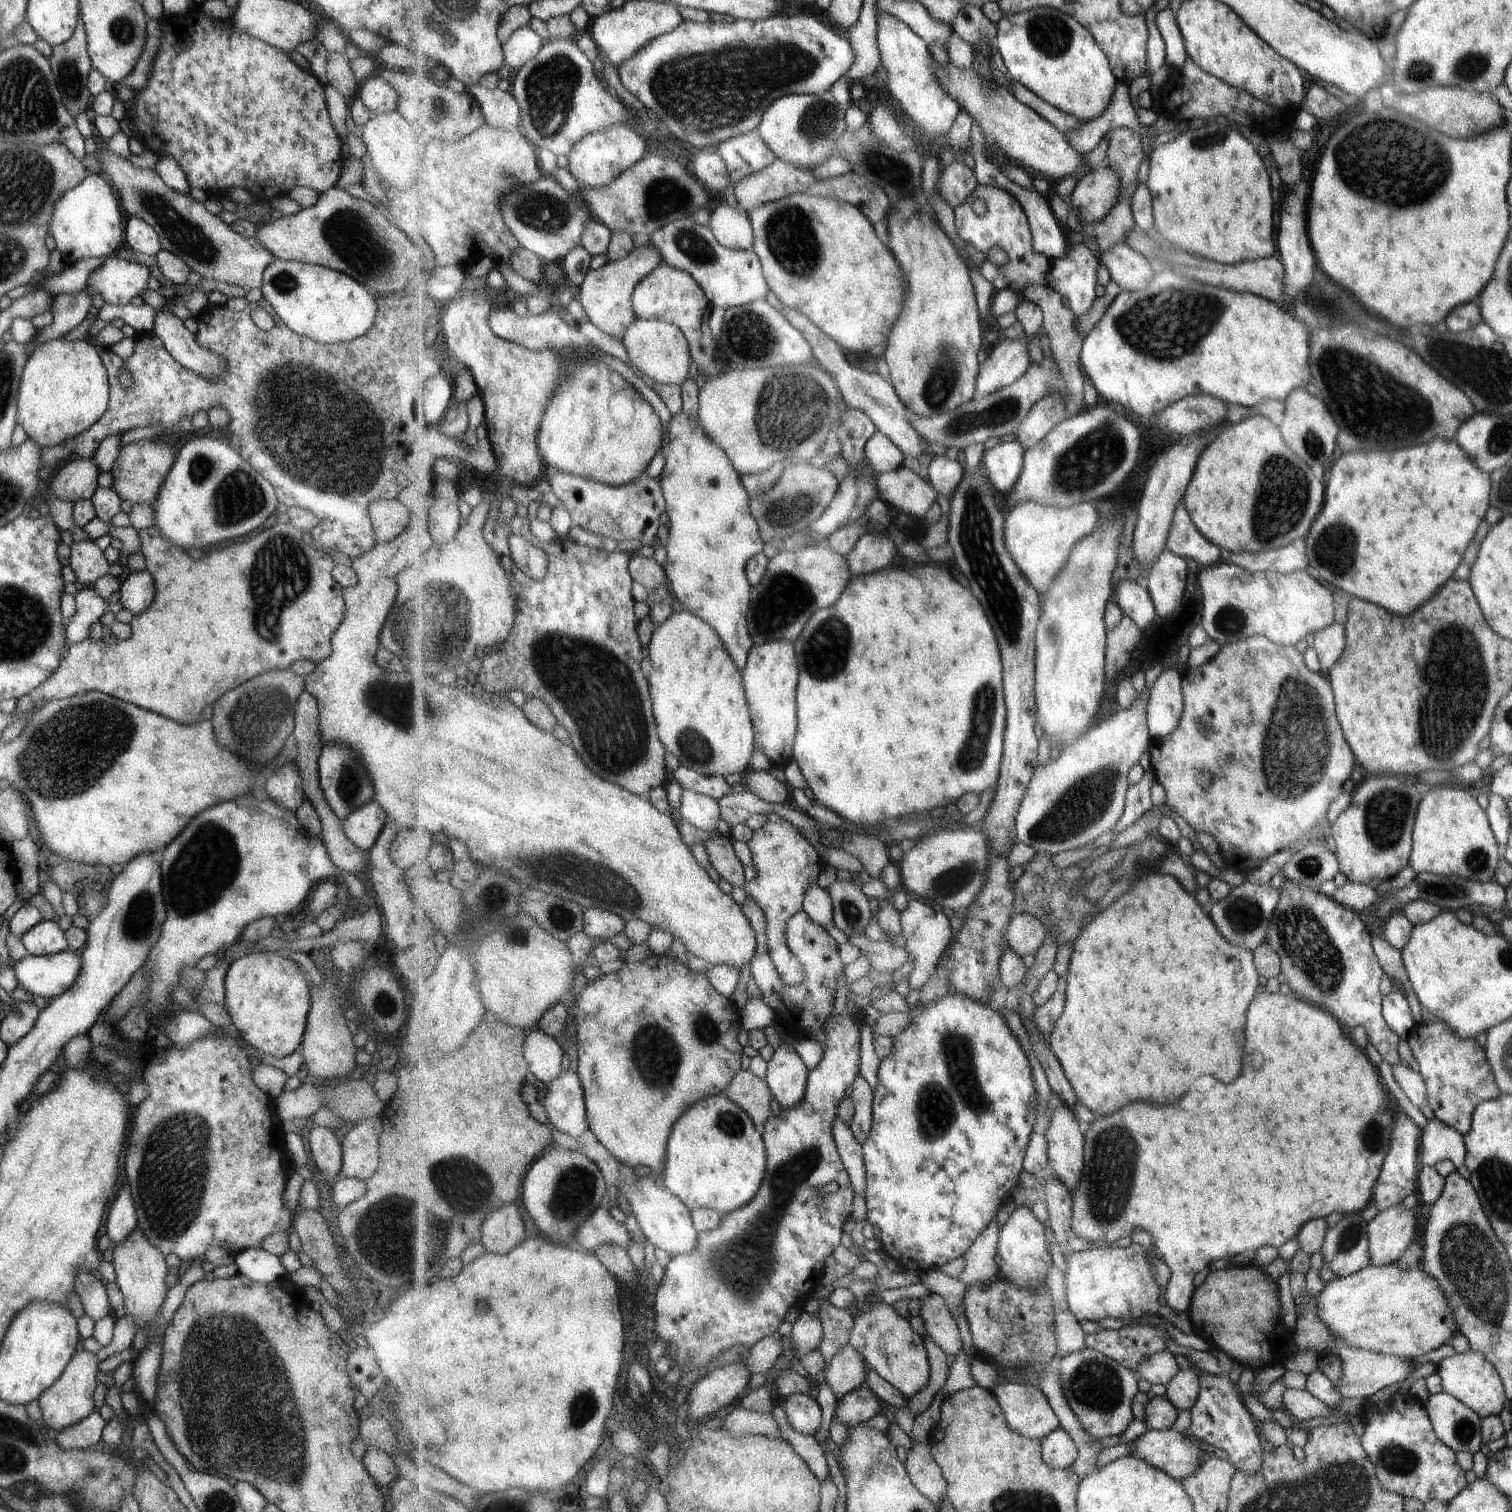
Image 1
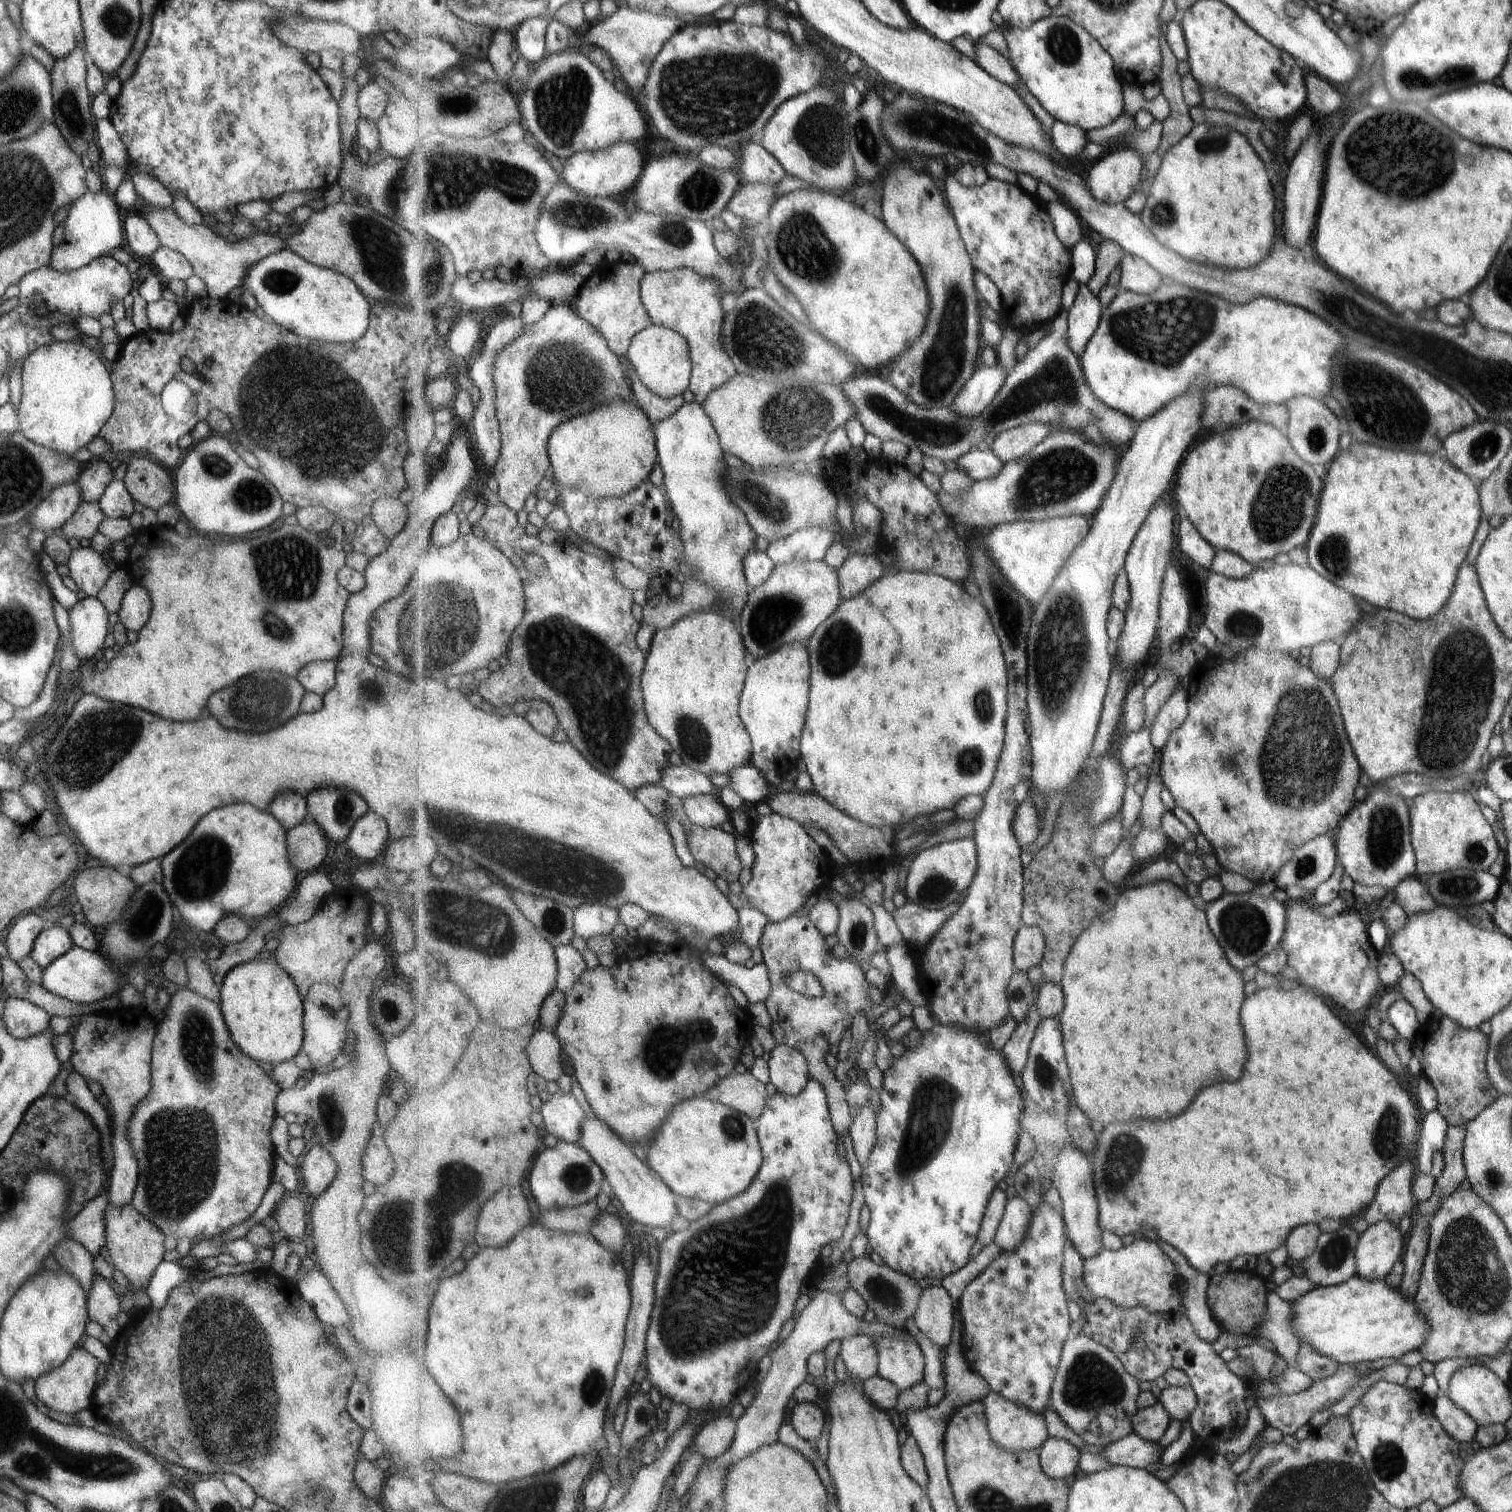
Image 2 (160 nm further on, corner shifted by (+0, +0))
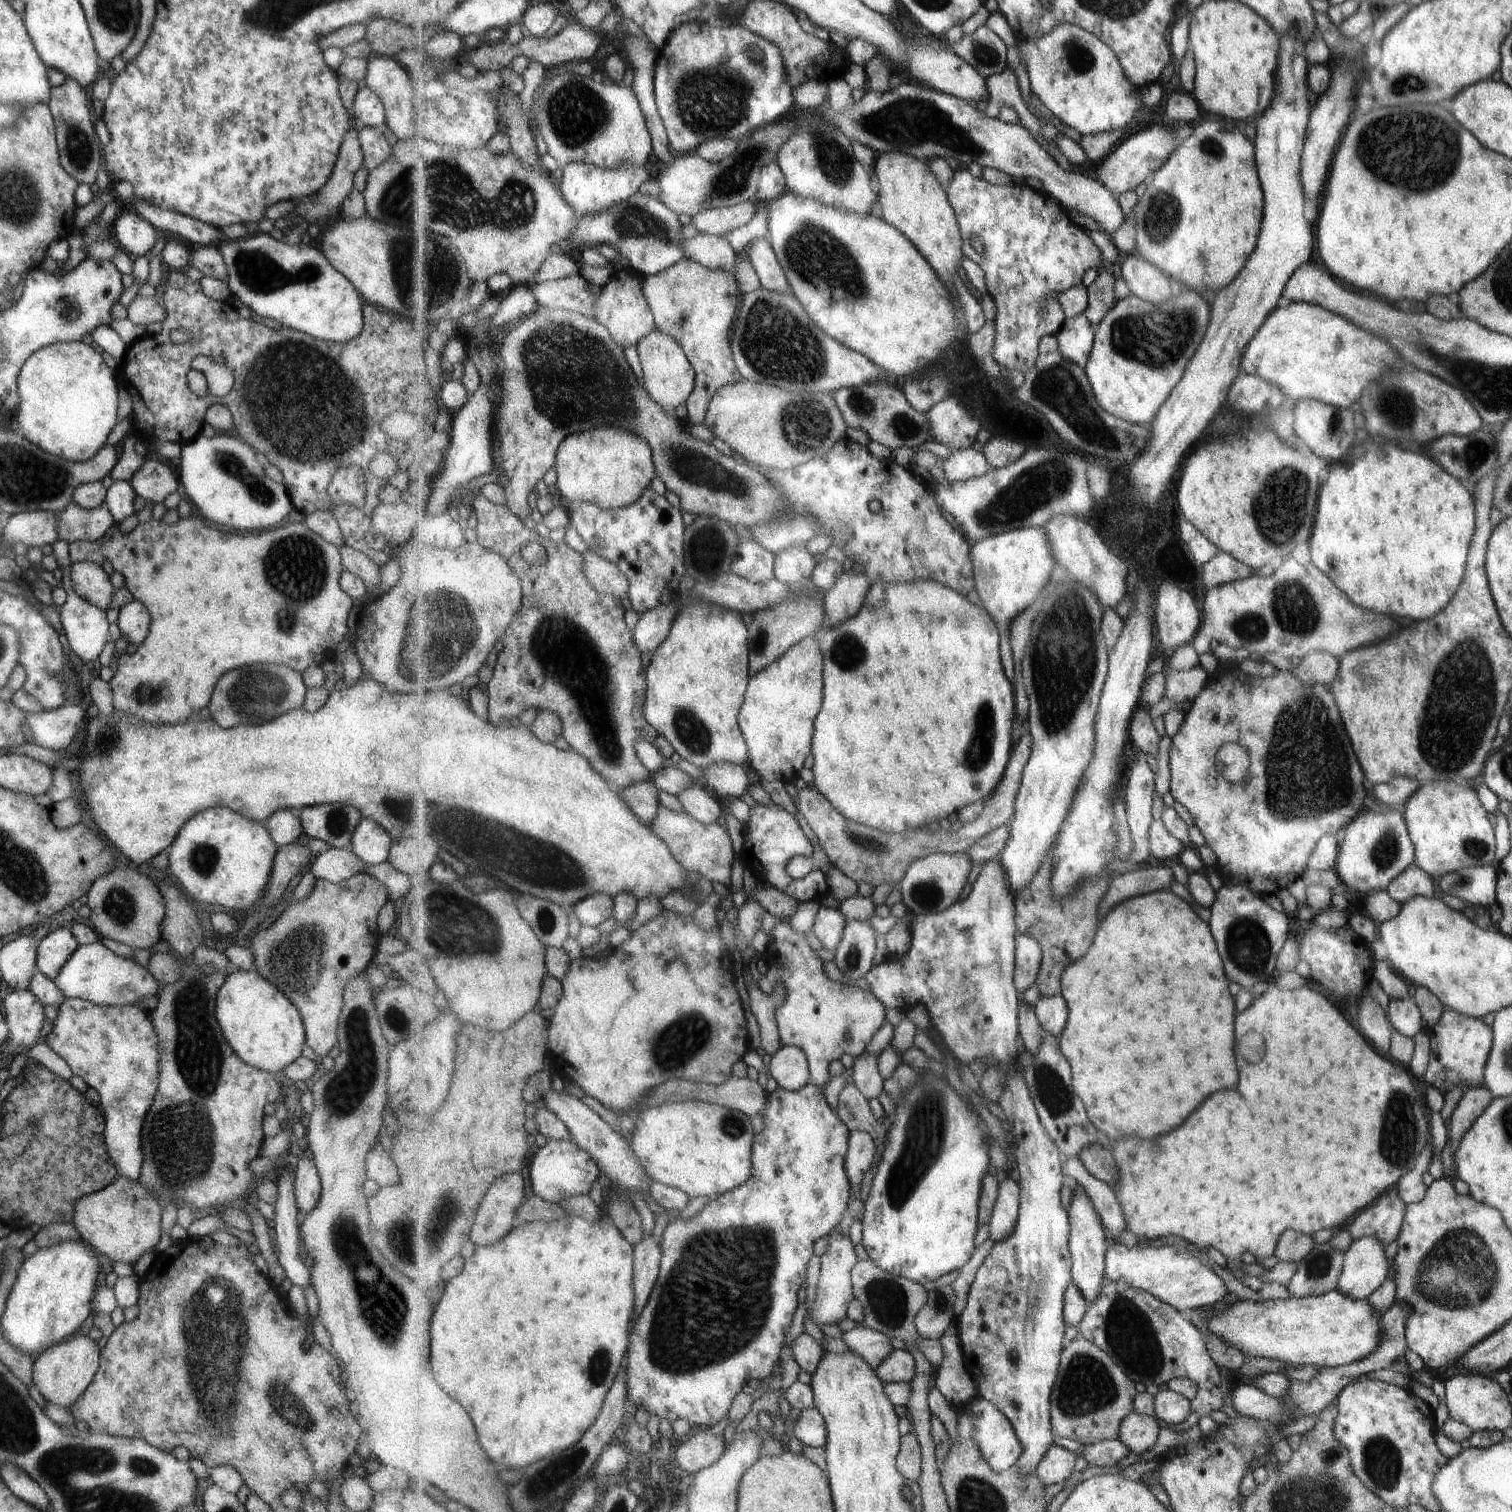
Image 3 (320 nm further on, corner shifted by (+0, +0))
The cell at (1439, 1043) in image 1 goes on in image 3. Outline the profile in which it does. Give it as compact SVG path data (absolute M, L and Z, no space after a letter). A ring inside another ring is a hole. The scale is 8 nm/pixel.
M1443 1008L1438 1021L1423 1030L1429 1038L1430 1049L1427 1068L1422 1076L1429 1086L1436 1089L1445 1086L1450 1091L1459 1082L1463 1082L1463 1092L1469 1087L1483 1085L1484 1066L1492 1047L1492 1032L1489 1026L1481 1019L1466 1017L1454 1010Z

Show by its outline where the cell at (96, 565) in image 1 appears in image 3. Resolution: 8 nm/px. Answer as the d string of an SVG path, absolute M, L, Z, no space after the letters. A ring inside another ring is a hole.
M91 561L71 562L70 581L74 593L106 612L114 593L109 576Z

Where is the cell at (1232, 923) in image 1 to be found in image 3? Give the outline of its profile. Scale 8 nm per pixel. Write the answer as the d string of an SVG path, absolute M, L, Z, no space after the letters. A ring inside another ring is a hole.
M1221 885L1215 891L1215 900L1208 909L1208 924L1217 942L1217 950L1221 950L1221 962L1225 962L1225 976L1248 990L1257 982L1271 979L1275 974L1277 953L1287 936L1290 915L1271 909L1248 887L1231 885Z

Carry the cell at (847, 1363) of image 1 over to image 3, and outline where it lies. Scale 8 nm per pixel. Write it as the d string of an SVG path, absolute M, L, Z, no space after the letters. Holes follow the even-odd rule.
M865 1324L857 1325L843 1334L849 1350L861 1355L874 1369L897 1348L890 1336Z

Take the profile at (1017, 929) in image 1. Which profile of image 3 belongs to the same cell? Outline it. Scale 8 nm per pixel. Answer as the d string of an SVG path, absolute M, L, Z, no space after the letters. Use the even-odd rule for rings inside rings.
M1016 934L1016 973L1014 979L1017 990L1024 993L1036 984L1042 965L1042 948L1031 937Z

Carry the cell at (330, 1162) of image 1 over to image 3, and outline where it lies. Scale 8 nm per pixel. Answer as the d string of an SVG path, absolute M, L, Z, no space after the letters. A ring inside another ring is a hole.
M311 1157L299 1160L294 1168L292 1182L294 1203L299 1212L307 1214L318 1203L320 1195L320 1178Z

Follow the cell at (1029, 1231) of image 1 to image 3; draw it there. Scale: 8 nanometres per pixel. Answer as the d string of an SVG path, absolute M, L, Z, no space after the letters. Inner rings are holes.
M1007 1176L999 1184L999 1196L988 1222L990 1236L995 1242L1005 1240L1013 1234L1021 1202L1021 1189L1018 1182Z

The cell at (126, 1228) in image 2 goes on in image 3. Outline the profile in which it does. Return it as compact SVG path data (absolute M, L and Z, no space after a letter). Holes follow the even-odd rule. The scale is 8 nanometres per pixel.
M117 1176L101 1190L84 1194L73 1203L71 1224L78 1235L97 1253L104 1254L111 1263L126 1262L131 1266L144 1252L153 1252L159 1240L162 1206L138 1180Z

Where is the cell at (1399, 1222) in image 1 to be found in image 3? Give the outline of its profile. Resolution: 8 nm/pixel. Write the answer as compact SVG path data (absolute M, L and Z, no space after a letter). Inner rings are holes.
M1374 1237L1352 1240L1347 1250L1342 1254L1341 1272L1334 1289L1347 1298L1366 1300L1374 1290L1377 1290L1383 1284L1383 1281L1391 1273L1390 1262L1385 1259L1383 1251L1383 1244Z

